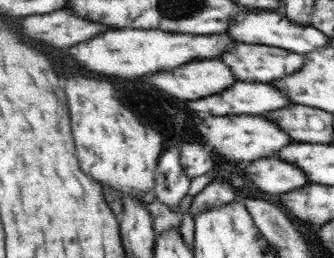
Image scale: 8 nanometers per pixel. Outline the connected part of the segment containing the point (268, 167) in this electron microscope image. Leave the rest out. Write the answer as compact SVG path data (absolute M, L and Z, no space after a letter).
M276 156L252 162L244 172L250 182L268 194L282 194L308 184L306 174L298 166Z

